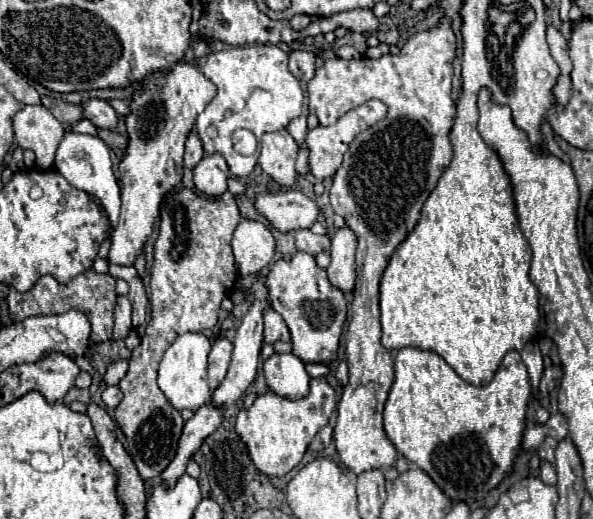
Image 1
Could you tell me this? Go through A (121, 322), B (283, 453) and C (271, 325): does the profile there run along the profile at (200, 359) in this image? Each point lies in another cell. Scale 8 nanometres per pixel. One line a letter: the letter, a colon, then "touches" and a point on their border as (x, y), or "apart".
A: apart
B: apart
C: apart

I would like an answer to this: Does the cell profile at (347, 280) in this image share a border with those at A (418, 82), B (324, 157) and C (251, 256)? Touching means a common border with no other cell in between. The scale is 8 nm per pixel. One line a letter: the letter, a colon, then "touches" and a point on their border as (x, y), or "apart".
A: touches (354, 254)
B: apart
C: apart

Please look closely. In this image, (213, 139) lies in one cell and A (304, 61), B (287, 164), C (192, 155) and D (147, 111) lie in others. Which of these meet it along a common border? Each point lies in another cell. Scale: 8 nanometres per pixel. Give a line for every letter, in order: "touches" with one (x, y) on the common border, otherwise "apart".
A: touches (291, 72)
B: touches (273, 131)
C: touches (200, 140)
D: touches (211, 99)

